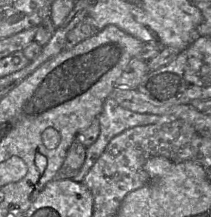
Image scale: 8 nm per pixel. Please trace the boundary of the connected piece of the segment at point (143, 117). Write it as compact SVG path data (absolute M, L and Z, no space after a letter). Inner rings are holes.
M110 97L105 100L103 109L97 118L100 124L100 133L97 140L86 149L85 161L78 173L72 178L76 182L84 180L89 169L113 137L136 126L163 124L175 120L172 116L133 112L121 107Z

